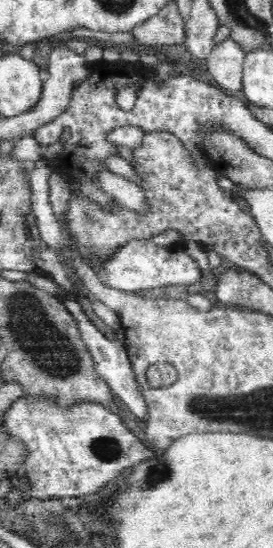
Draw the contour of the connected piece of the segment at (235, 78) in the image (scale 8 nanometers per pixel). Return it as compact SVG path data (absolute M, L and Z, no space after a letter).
M230 37L221 43L215 44L209 58L203 63L204 71L212 84L224 90L240 94L243 87L243 67L246 51Z

